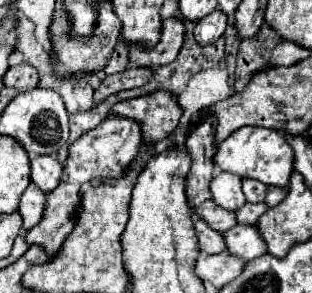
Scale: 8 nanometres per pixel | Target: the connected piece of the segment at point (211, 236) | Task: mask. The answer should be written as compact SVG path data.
M197 219L195 221L195 233L197 233L197 239L199 239L201 251L205 251L209 255L217 255L217 253L227 251L227 243L225 243L223 233L215 231L207 221Z

